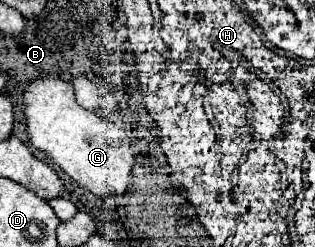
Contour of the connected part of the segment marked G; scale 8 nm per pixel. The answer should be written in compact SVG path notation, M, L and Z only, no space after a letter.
M39 78L35 80L25 96L25 118L27 134L31 144L47 152L49 160L63 168L79 186L87 188L95 196L121 196L131 182L133 170L133 150L131 140L117 132L117 128L97 116L91 110L81 108L75 102L75 92L71 82L57 78Z

